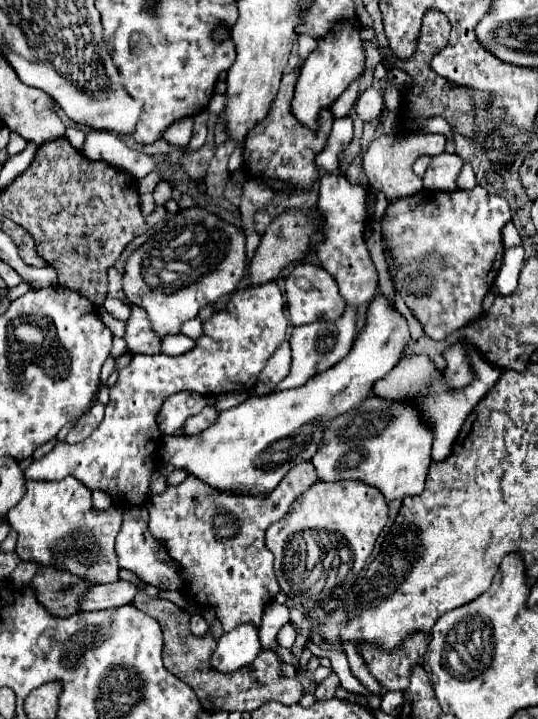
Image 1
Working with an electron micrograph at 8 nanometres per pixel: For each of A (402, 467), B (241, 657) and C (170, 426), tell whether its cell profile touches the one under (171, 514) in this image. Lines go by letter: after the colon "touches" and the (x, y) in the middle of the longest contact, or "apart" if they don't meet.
A: touches (313, 469)
B: touches (242, 625)
C: apart

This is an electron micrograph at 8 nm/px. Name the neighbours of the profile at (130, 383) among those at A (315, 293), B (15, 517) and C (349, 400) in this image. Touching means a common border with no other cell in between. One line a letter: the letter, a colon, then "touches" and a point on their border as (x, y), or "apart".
A: touches (286, 313)
B: touches (61, 479)
C: touches (158, 449)

